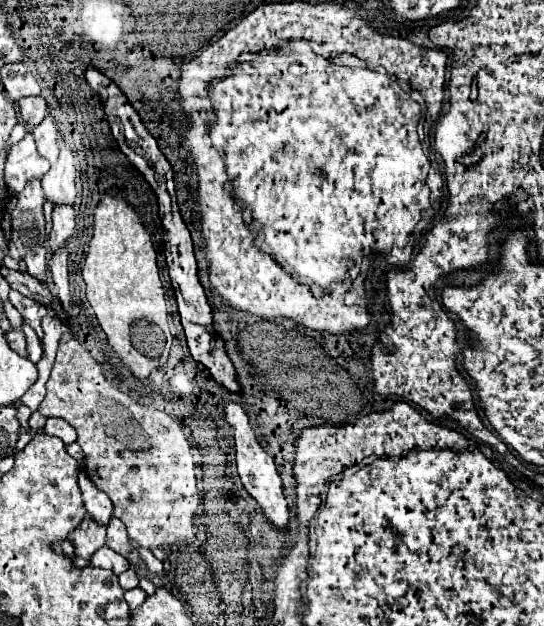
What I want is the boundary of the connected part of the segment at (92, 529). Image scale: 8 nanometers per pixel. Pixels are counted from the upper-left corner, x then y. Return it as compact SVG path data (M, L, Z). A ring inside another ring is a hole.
M90 515L68 535L68 541L74 545L74 551L82 559L90 559L106 541L106 527L96 523Z

